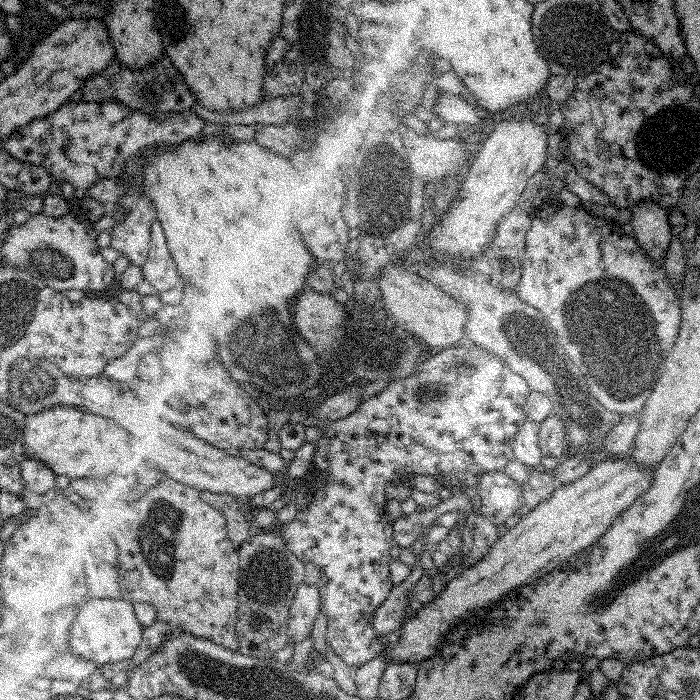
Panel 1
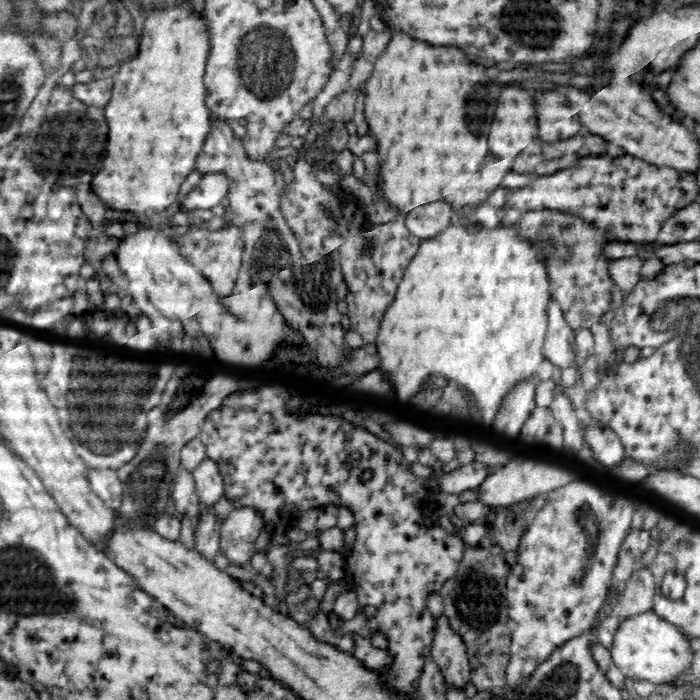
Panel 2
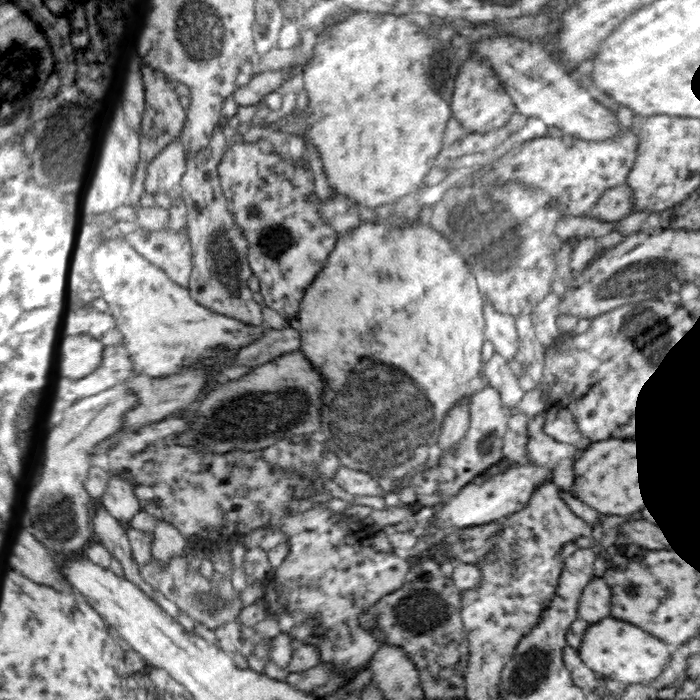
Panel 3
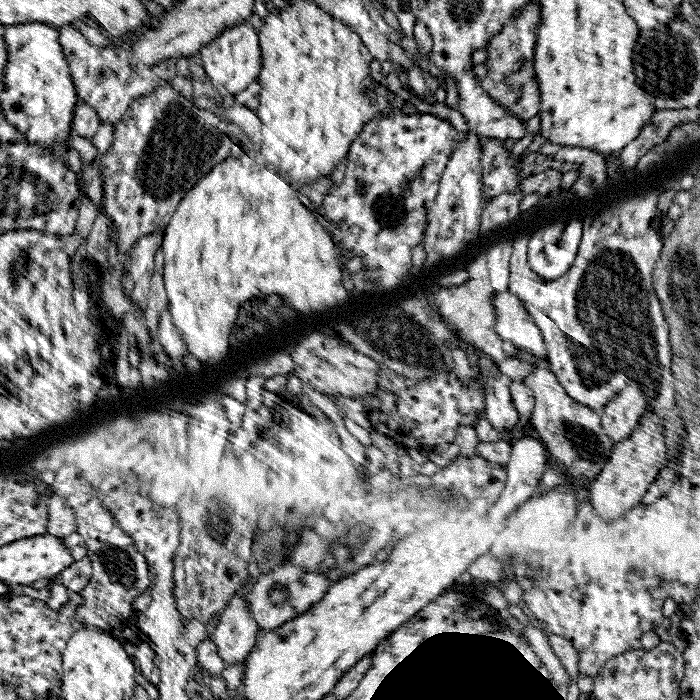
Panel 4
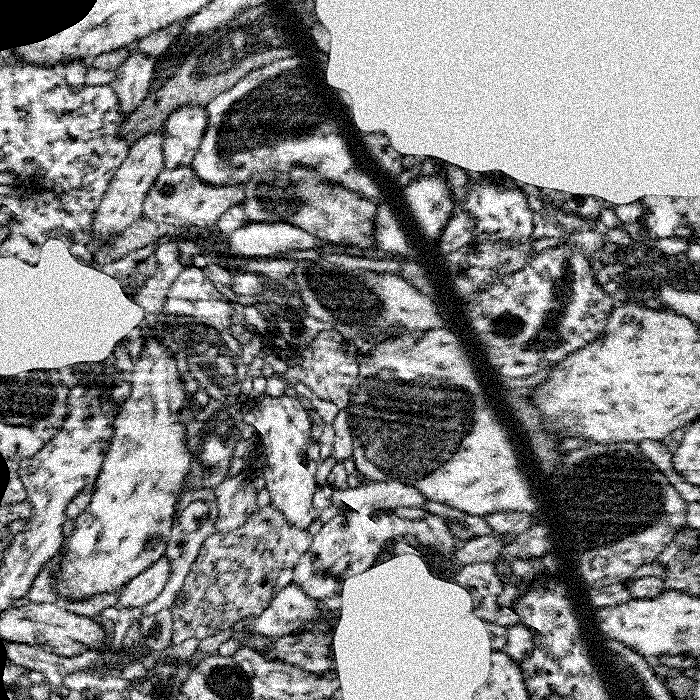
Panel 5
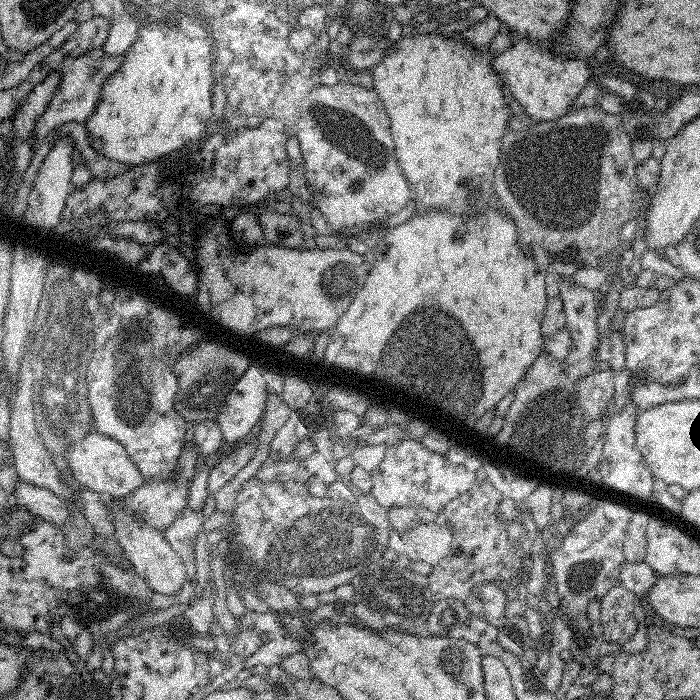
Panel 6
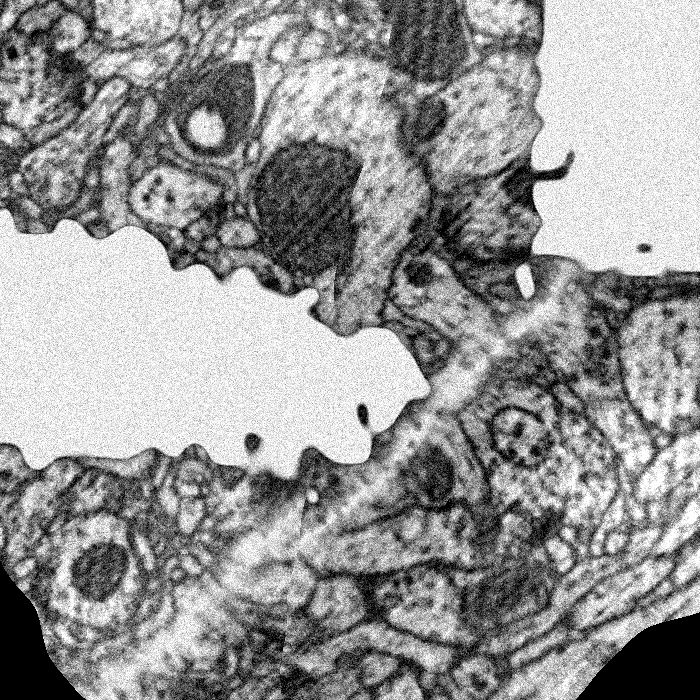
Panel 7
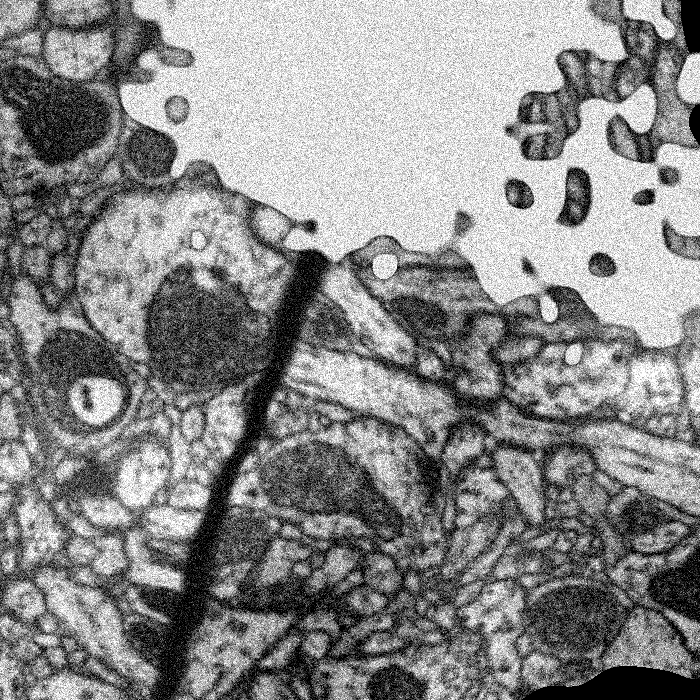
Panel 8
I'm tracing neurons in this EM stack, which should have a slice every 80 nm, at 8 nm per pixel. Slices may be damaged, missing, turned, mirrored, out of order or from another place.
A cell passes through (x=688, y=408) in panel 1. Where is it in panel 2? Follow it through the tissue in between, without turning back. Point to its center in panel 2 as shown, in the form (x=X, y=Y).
(x=9, y=393)

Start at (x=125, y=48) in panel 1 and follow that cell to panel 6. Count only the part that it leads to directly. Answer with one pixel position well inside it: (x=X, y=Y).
(x=545, y=86)

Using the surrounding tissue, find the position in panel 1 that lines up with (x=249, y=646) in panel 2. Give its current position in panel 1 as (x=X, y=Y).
(x=497, y=594)

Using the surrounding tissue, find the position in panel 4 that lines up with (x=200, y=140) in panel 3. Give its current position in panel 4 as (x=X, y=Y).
(x=468, y=108)

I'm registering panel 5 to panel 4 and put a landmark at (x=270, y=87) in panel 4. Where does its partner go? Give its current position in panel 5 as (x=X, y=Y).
(x=679, y=421)

